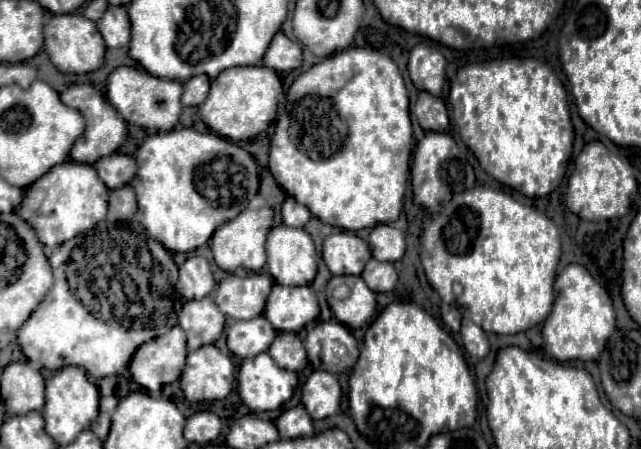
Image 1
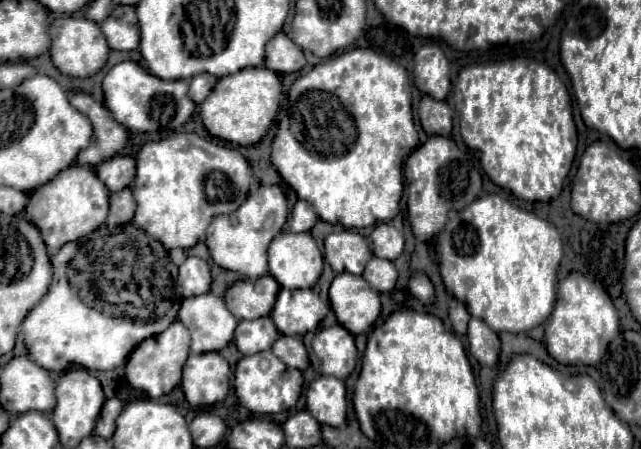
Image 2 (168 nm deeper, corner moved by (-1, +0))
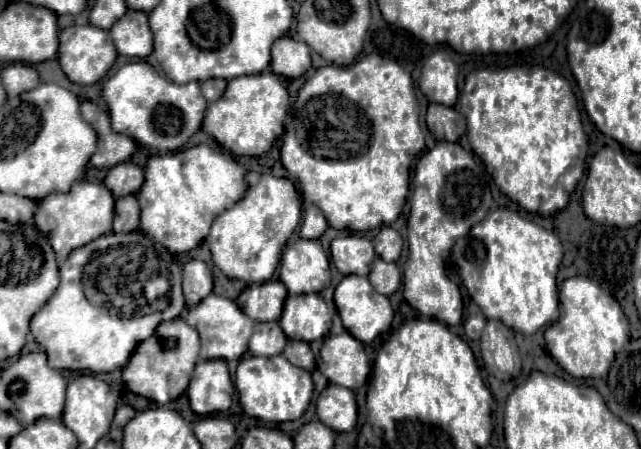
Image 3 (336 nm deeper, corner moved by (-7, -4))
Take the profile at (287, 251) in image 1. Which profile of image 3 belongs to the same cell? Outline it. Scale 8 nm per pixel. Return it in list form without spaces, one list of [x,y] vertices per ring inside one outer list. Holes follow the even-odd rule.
[[[295,240],[287,244],[281,256],[279,278],[289,294],[321,292],[331,282],[329,258],[319,240]]]

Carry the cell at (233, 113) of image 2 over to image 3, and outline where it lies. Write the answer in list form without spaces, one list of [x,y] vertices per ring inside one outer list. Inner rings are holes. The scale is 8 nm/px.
[[[261,72],[261,74],[251,74],[251,76],[239,76],[227,84],[225,94],[217,102],[209,104],[205,120],[203,120],[203,130],[209,136],[213,136],[223,148],[231,150],[237,156],[263,156],[265,152],[271,150],[273,142],[283,134],[287,108],[289,108],[289,94],[287,94],[283,80],[277,74]]]

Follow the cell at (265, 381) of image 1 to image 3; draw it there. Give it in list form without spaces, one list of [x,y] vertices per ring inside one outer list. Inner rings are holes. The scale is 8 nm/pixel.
[[[281,354],[271,358],[243,358],[235,372],[235,388],[239,392],[239,402],[243,410],[253,418],[261,418],[267,422],[297,420],[307,410],[313,396],[311,374],[303,368],[289,364]]]

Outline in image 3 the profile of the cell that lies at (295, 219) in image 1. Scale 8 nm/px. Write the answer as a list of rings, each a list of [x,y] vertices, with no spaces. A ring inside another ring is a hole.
[[[307,206],[301,224],[301,238],[319,238],[327,228],[327,220],[317,206]]]

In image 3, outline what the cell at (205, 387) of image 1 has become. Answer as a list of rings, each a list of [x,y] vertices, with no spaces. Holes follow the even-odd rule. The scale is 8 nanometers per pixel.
[[[225,360],[197,362],[187,394],[197,414],[225,412],[233,400],[233,382]]]

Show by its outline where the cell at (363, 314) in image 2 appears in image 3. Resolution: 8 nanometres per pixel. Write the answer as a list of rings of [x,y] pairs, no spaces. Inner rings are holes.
[[[345,276],[339,282],[339,286],[335,288],[335,306],[337,306],[337,312],[339,312],[347,332],[351,332],[363,344],[371,342],[379,334],[389,330],[391,320],[393,320],[393,308],[391,308],[389,298],[377,294],[373,290],[373,286],[369,284],[367,276]]]

